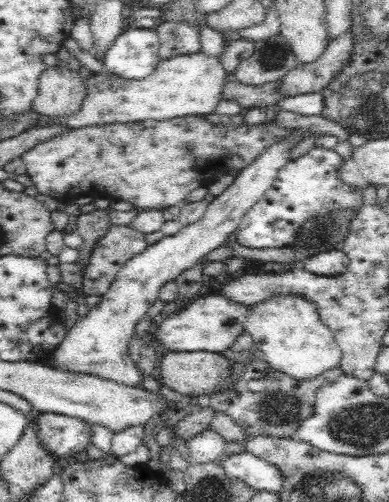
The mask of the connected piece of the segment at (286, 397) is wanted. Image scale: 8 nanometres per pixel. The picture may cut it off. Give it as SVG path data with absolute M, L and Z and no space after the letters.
M255 363L245 369L244 377L237 383L236 389L225 394L215 394L210 407L217 413L223 413L239 425L248 437L267 436L281 439L299 440L298 431L303 421L314 415L316 395L321 387L337 382L343 375L343 369L333 367L323 371L315 379L300 381L287 376L281 371L272 371L265 363L257 363L263 367L259 380L255 380Z

